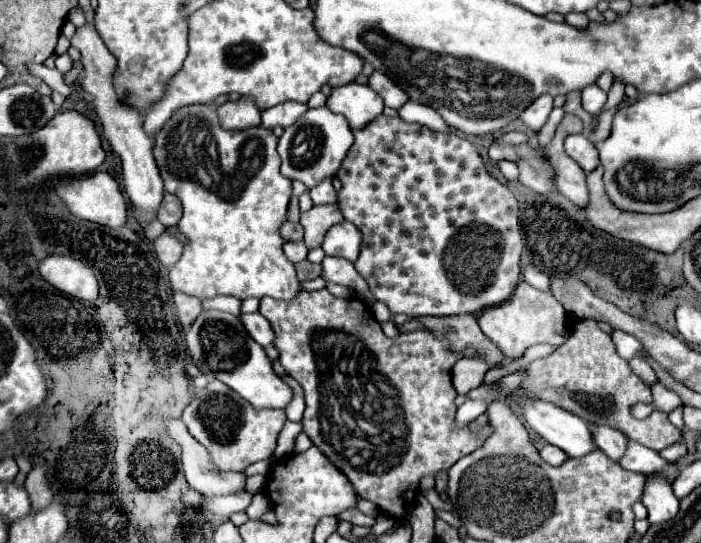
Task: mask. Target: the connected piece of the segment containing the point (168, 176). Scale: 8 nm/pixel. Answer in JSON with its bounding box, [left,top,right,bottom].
[152,103,300,301]

